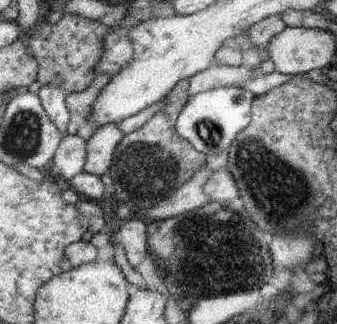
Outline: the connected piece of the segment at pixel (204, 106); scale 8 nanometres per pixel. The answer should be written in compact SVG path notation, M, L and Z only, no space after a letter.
M217 87L203 93L197 93L185 108L181 110L176 121L176 131L193 145L196 151L205 155L228 152L229 147L252 121L252 105L255 96L240 87Z

